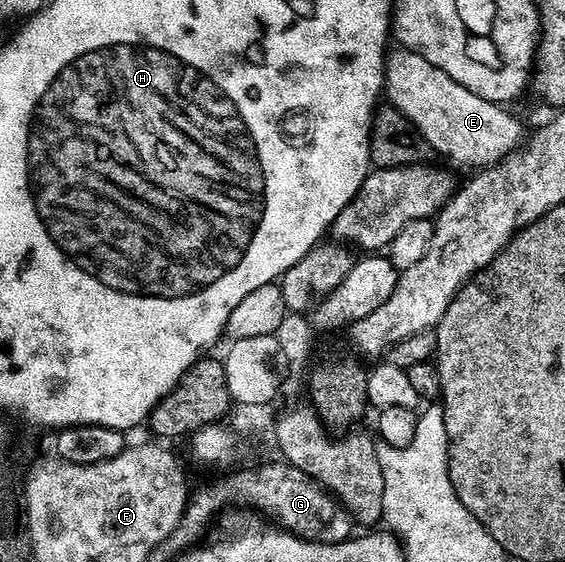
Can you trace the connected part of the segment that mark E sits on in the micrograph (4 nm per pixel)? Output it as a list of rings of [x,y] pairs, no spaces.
[[[396,48],[387,54],[385,97],[401,115],[415,124],[415,129],[431,144],[432,150],[459,165],[486,167],[496,165],[520,148],[524,140],[523,125],[498,101],[481,99],[457,83],[441,67],[433,67],[429,59]]]

